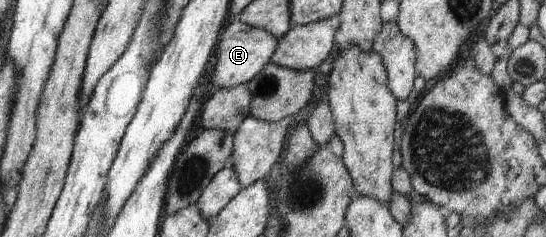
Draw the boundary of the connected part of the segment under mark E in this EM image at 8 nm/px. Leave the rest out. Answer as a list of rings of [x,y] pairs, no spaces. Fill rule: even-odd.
[[[233,21],[221,31],[217,41],[217,62],[214,73],[211,73],[212,88],[230,89],[237,85],[246,85],[261,69],[270,62],[271,55],[276,51],[278,40],[265,29],[250,27],[241,21]]]

